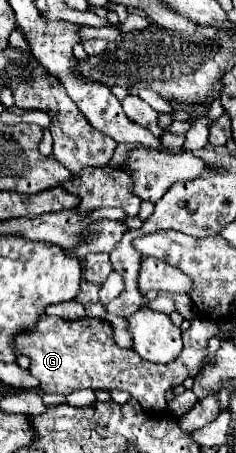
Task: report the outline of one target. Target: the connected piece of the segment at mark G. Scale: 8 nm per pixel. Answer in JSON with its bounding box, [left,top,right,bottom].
[18,316,216,414]

